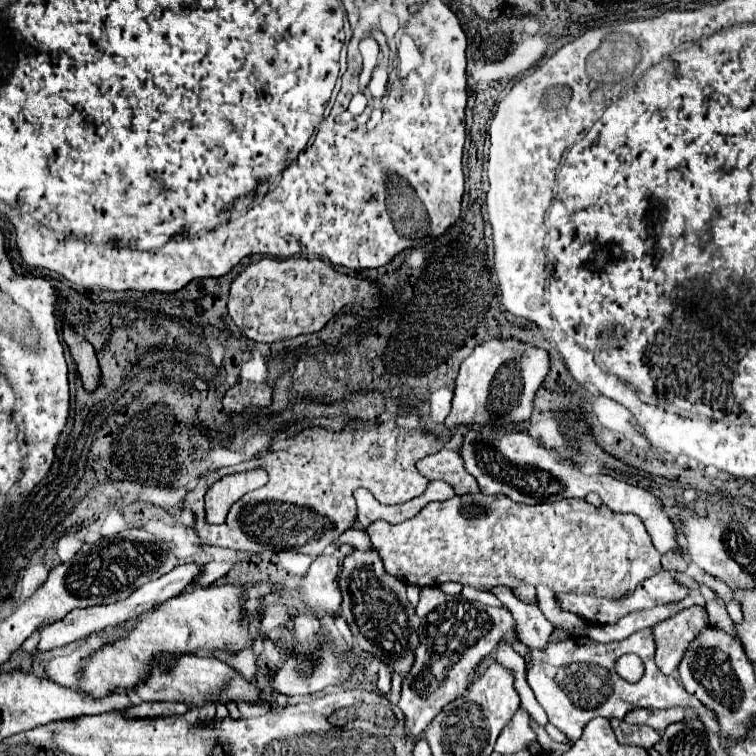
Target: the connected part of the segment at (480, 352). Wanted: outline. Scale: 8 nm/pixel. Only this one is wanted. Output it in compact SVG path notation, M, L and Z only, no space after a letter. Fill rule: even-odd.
M496 337L484 341L472 351L472 355L460 367L454 387L452 411L446 417L446 425L448 427L456 427L460 423L502 425L512 421L524 421L532 413L534 393L538 391L546 375L548 375L548 353L544 349L538 349L512 337L508 339Z

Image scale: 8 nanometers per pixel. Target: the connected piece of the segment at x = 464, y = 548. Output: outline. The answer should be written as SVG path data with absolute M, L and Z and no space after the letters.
M456 495L448 501L428 503L416 517L396 525L382 519L374 521L366 533L370 535L372 545L378 549L386 571L404 583L418 587L458 581L462 585L490 589L496 585L514 587L522 581L528 585L544 583L554 593L590 591L616 599L622 597L626 587L634 591L640 581L654 577L662 569L662 555L652 545L646 527L636 515L614 513L608 507L596 509L584 499L560 499L556 503L524 505L514 503L504 495Z

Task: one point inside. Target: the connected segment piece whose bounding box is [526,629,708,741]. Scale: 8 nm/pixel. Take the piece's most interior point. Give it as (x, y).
(574, 680)

